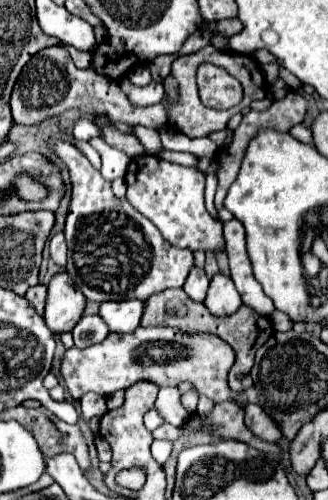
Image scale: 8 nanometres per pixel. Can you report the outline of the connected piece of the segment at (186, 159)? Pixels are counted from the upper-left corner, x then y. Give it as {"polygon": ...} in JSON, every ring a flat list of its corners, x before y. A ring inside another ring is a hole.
{"polygon":[[161,150,161,152,157,152,157,156,159,158,163,158,163,160,167,160,167,162,175,162,175,164,181,164,181,166,197,166,197,158,193,156,193,154,189,154,189,152,171,152,171,150]]}

